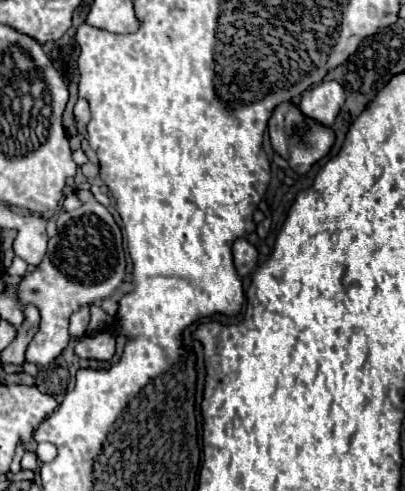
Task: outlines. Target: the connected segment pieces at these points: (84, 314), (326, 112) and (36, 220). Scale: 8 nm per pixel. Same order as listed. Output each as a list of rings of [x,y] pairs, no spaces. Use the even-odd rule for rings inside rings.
[[[83,306],[81,310],[77,310],[73,316],[71,316],[71,326],[69,326],[69,334],[73,338],[81,338],[87,330],[87,324],[89,324],[89,306]]]
[[[331,80],[331,82],[321,82],[303,92],[299,108],[303,114],[319,120],[325,126],[331,126],[343,104],[345,104],[345,92],[339,82]]]
[[[27,214],[23,226],[19,224],[19,234],[15,238],[15,254],[23,258],[27,264],[39,266],[47,252],[47,234],[45,234],[45,218]]]

